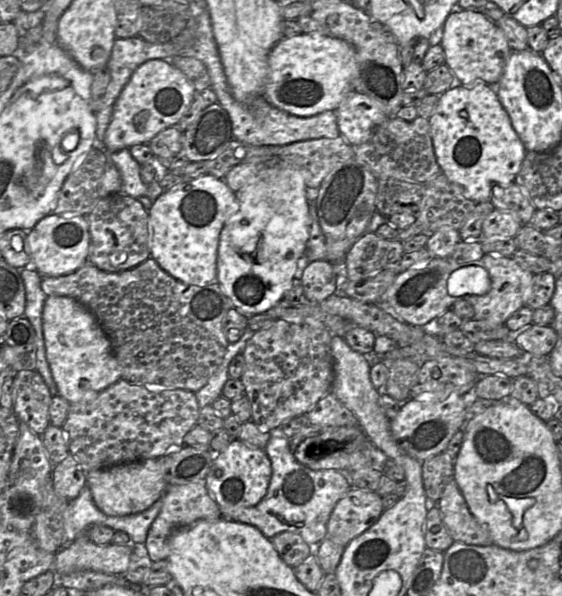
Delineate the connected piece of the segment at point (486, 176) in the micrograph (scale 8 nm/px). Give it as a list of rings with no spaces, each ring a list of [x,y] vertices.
[[[488,83],[447,89],[439,95],[429,122],[441,172],[463,190],[466,198],[476,203],[487,201],[494,187],[501,188],[515,182],[527,150],[498,95]]]

